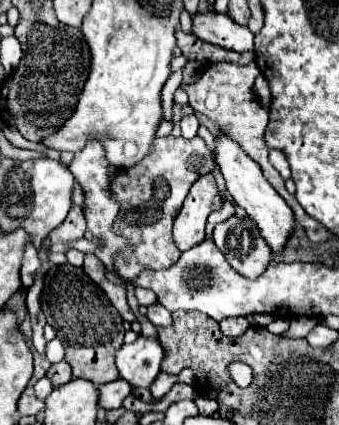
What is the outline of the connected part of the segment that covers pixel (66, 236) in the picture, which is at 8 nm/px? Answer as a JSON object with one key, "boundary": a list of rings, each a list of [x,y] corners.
{"boundary":[[[71,206],[65,222],[61,226],[57,226],[45,240],[47,246],[55,246],[55,244],[65,244],[65,242],[73,242],[79,240],[85,234],[85,216],[81,214],[81,206]]]}

